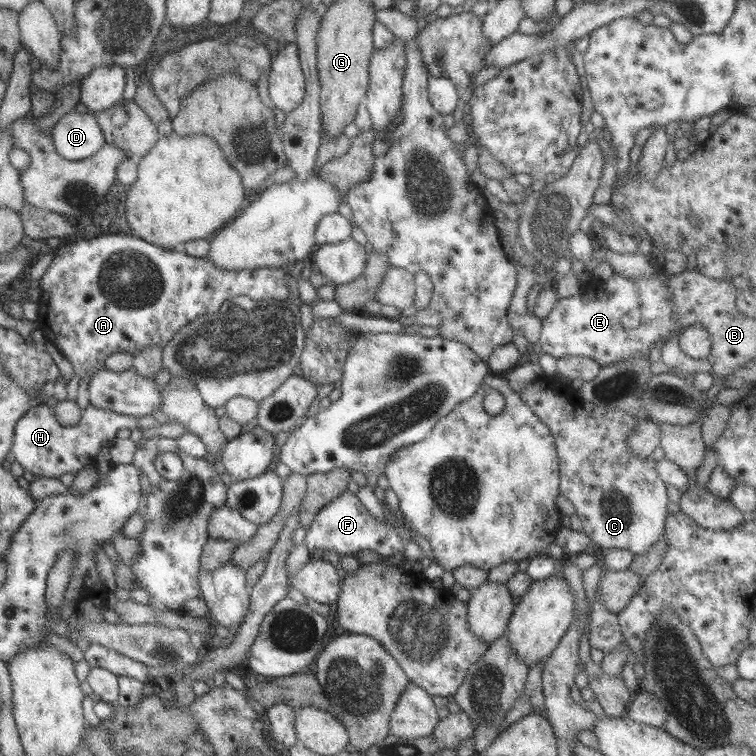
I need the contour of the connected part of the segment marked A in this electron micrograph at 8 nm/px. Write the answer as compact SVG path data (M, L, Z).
M106 234L106 236L96 236L90 239L77 239L73 244L60 246L55 250L52 263L49 265L40 282L41 295L39 297L39 318L38 318L38 337L41 341L54 344L59 351L68 358L73 364L73 369L84 378L85 374L95 373L105 368L106 357L118 351L124 351L130 354L136 354L138 351L154 346L166 346L166 343L178 332L183 326L192 322L201 314L219 314L222 303L228 298L238 296L248 296L251 301L264 301L268 299L284 299L288 298L288 286L286 286L286 270L284 267L264 267L257 269L242 270L224 270L216 266L210 259L205 257L190 256L182 249L164 250L151 242L146 242L138 236L124 236L124 234Z

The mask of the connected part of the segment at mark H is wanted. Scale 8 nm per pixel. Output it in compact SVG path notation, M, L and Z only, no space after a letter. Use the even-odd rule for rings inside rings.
M47 404L38 405L30 408L28 413L18 420L11 452L24 471L36 477L54 479L67 473L78 473L88 465L95 466L98 452L104 442L116 440L117 432L122 429L139 429L138 417L116 414L90 404L83 410L78 425L63 426L57 422L53 407Z

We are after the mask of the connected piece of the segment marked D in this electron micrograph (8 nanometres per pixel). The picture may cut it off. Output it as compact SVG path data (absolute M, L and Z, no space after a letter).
M93 112L65 114L55 124L51 137L56 152L71 161L80 161L94 156L105 143L105 136Z

